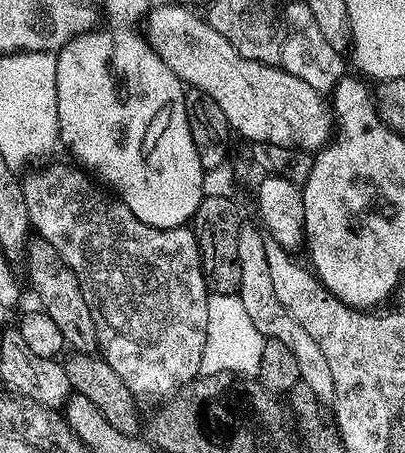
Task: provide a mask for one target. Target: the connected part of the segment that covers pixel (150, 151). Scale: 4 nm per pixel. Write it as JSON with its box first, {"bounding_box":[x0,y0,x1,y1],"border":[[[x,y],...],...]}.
{"bounding_box":[57,29,205,229],"border":[[[97,29],[86,35],[78,35],[73,41],[65,44],[57,52],[57,113],[59,114],[59,143],[67,146],[68,153],[76,159],[72,160],[82,170],[94,176],[100,184],[110,188],[130,209],[133,217],[137,217],[137,221],[157,229],[173,229],[190,224],[194,220],[197,205],[201,205],[205,194],[205,188],[203,188],[205,172],[201,161],[197,158],[197,148],[193,145],[193,137],[189,134],[187,91],[185,84],[173,73],[173,69],[169,69],[169,65],[165,65],[165,61],[161,61],[161,57],[157,57],[157,53],[148,45],[146,38],[139,36],[138,39],[137,36],[130,35],[127,31]]]}

